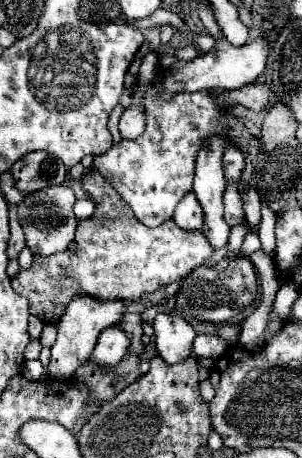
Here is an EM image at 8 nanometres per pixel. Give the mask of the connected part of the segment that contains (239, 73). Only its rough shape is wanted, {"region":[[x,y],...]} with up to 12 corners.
{"region":[[267,36],[177,60],[163,96],[239,90],[265,70]]}

